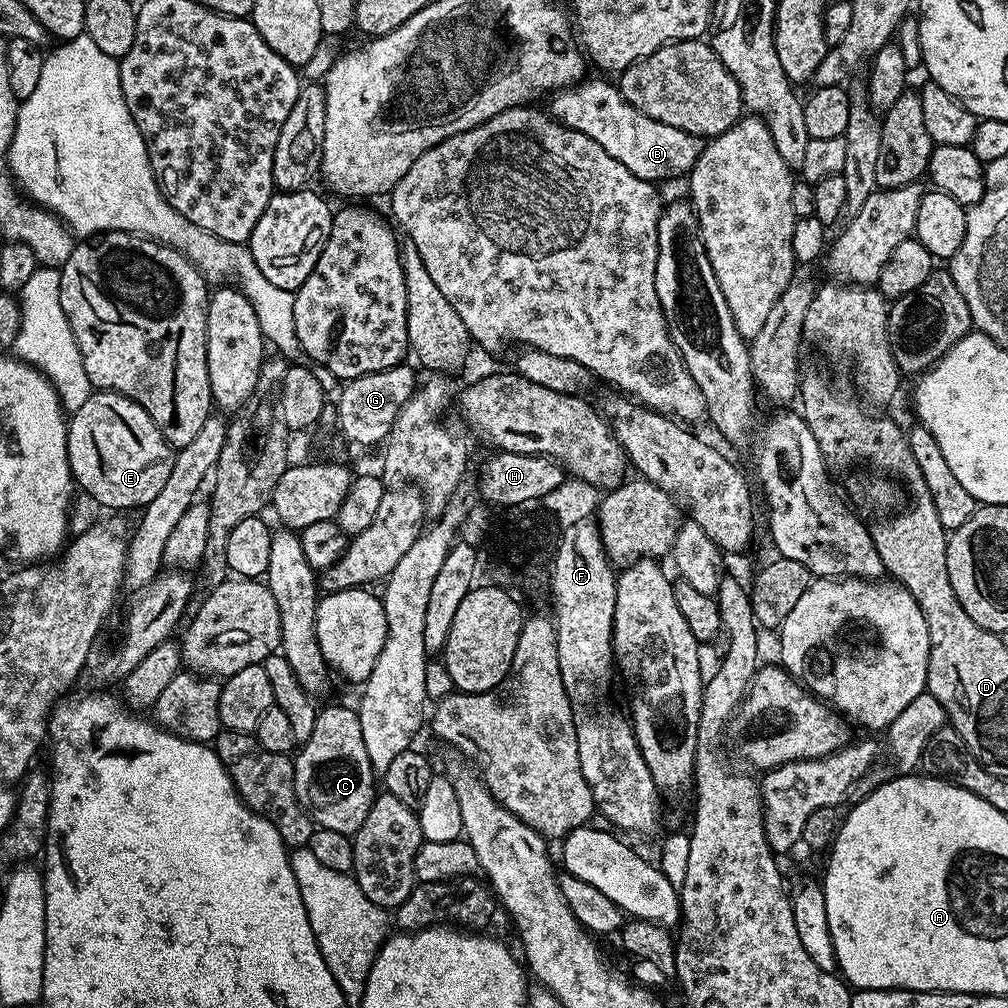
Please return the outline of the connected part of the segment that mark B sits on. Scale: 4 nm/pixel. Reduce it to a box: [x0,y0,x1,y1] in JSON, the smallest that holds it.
[549,78,703,184]

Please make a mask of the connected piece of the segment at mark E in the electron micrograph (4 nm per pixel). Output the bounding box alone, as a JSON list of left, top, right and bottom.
[68,390,174,510]

